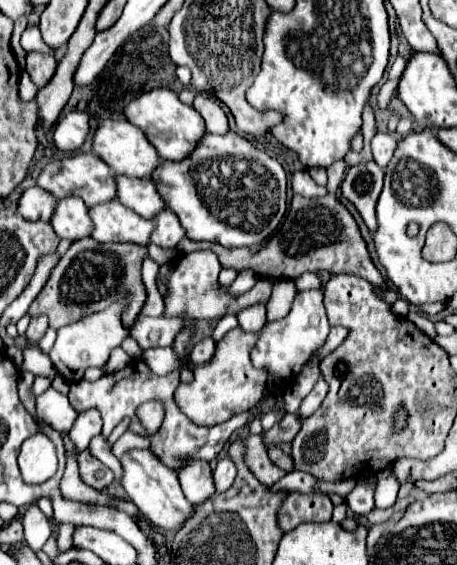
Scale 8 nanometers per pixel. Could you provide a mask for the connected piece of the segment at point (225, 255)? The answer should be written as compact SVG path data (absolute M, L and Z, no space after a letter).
M336 161L334 165L328 167L328 195L326 197L314 197L306 199L302 195L294 195L290 209L278 227L278 231L272 235L272 239L256 253L246 255L246 265L244 265L244 249L226 249L218 243L210 241L190 241L182 239L176 249L180 253L190 253L190 251L200 251L200 249L210 249L218 255L222 267L232 267L236 271L250 269L258 279L296 279L306 271L320 273L328 271L332 275L336 273L346 273L346 275L358 275L372 285L386 287L382 281L380 271L372 265L366 243L362 241L362 235L358 231L358 225L354 217L348 213L348 209L336 199L336 189L340 181L344 179L344 161Z

